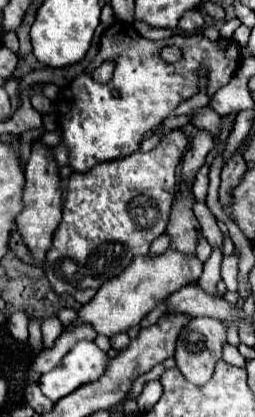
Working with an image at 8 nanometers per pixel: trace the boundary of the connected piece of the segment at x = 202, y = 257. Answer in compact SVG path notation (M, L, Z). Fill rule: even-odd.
M200 230L200 237L198 239L198 245L196 248L196 256L202 263L205 263L207 259L210 257L211 252L212 247L206 241L206 239L204 239L204 236L202 235L202 232Z

